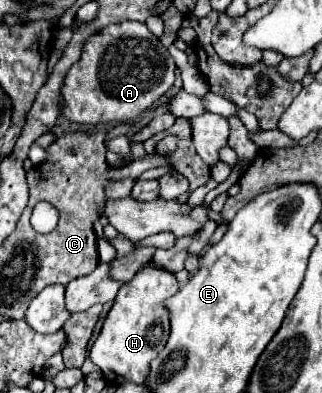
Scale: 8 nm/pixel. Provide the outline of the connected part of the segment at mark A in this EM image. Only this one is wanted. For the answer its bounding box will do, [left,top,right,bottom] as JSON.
[60,24,176,124]

